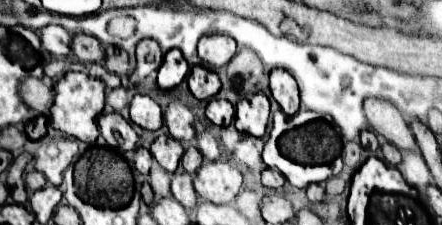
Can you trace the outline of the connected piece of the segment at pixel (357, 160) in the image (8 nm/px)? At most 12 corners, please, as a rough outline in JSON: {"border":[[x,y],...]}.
{"border":[[350,141],[342,159],[350,169],[358,169],[373,154]]}

